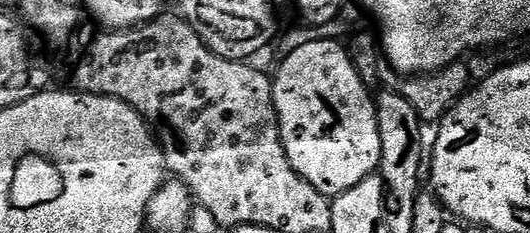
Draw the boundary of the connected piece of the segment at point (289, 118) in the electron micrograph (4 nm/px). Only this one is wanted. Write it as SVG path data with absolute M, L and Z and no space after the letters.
M317 38L297 46L281 62L271 78L273 103L281 133L281 143L287 152L291 168L326 198L339 197L347 188L355 188L359 180L378 173L381 164L381 141L374 95L359 78L350 51L329 38Z

